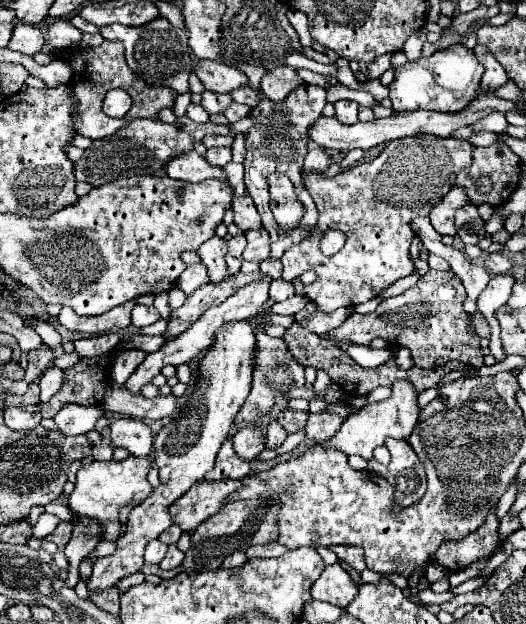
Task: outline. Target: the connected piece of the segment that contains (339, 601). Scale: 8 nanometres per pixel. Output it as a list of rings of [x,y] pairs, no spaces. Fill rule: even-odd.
[[[338,563],[328,565],[312,585],[314,599],[326,601],[336,607],[348,607],[356,595],[358,595],[358,585]]]

